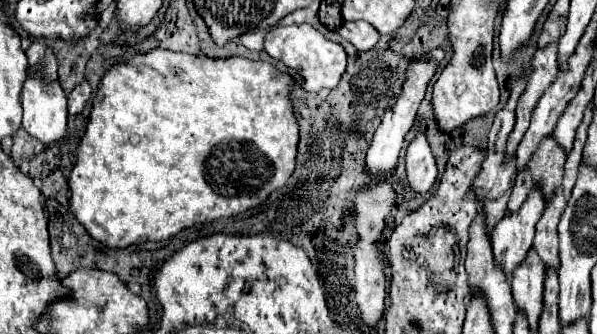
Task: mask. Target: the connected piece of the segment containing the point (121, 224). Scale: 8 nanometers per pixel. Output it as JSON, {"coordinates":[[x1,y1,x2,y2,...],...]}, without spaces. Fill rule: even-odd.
{"coordinates":[[153,49,149,53,139,55,133,61,111,67,101,79,97,101,93,99,89,125,79,143,77,163,69,177,69,191,71,191,69,207,73,215,77,217,77,221,81,221,81,225,85,225,87,233,95,241,115,249,115,247,137,245,143,241,165,241,191,225,215,221,221,217,235,217,253,207,259,207,273,191,281,189,287,183,287,179,293,175,297,165,299,125,289,97,291,87,293,87,293,77,289,73,281,73,269,61,251,61,245,57,211,59,205,55,187,55,187,53,173,53,167,49]]}

